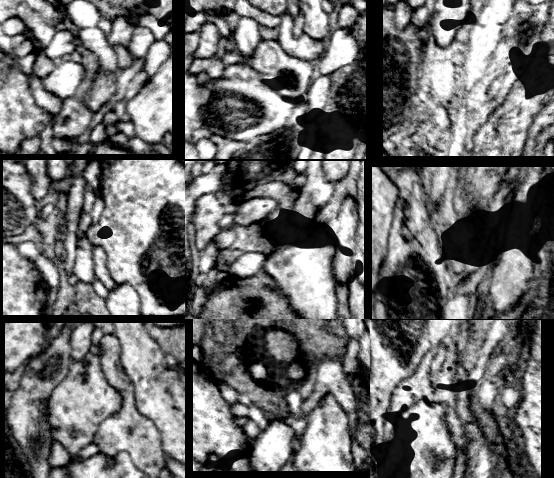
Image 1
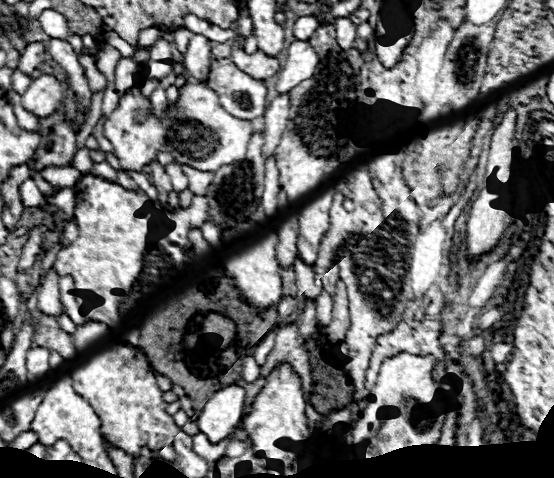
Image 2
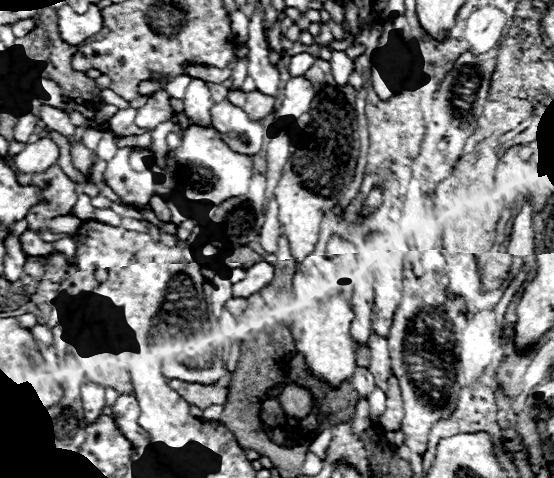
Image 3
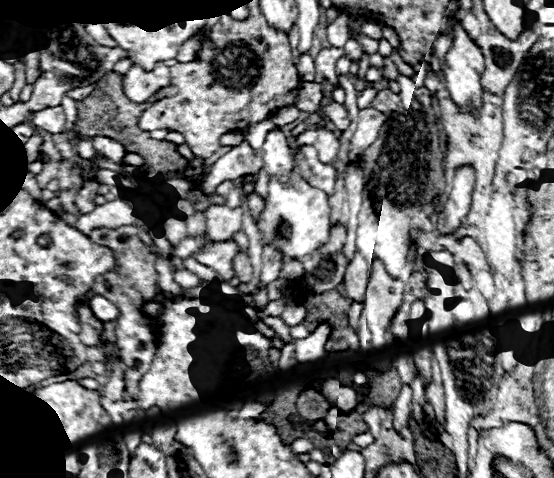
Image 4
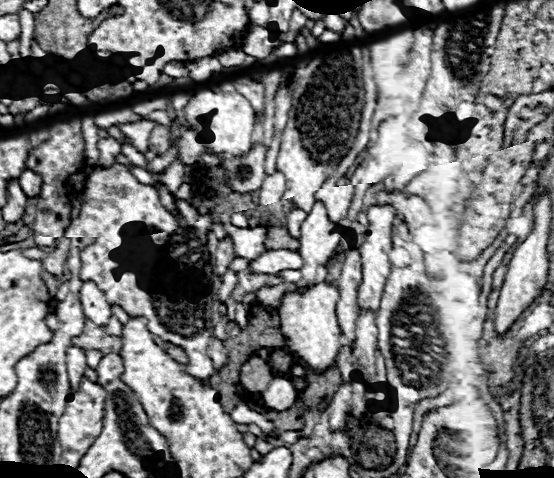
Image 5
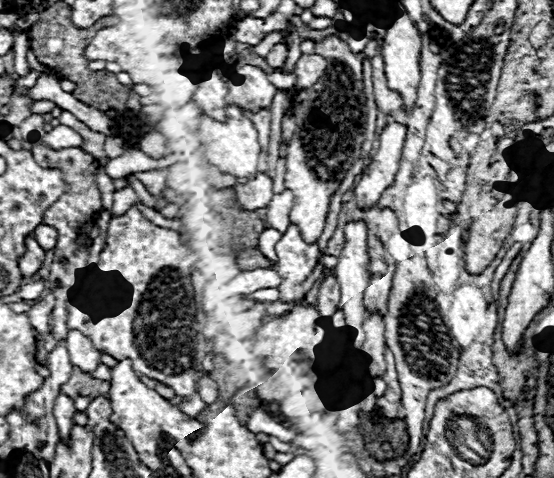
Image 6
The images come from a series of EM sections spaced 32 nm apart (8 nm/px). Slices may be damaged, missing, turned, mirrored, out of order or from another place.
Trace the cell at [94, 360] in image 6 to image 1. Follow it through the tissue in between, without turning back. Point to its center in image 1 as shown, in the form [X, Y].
[85, 265]

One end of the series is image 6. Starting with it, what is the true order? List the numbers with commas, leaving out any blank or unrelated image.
6, 5, 4, 3, 2, 1

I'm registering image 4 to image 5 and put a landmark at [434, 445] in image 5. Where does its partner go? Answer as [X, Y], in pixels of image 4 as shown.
[492, 469]

